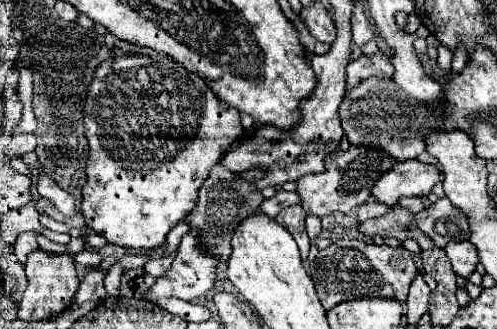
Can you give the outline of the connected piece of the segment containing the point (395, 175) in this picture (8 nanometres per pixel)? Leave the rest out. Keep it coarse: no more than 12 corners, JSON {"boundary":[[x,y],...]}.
{"boundary":[[417,159],[395,163],[373,185],[393,207],[401,197],[427,197],[439,171]]}

